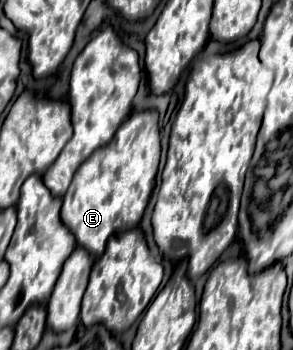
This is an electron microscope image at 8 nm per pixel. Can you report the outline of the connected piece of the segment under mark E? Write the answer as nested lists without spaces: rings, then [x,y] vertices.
[[[142,110],[132,112],[116,130],[114,138],[94,150],[74,172],[72,184],[64,194],[62,222],[76,236],[78,246],[86,248],[92,256],[100,256],[106,240],[112,234],[138,226],[144,208],[150,200],[154,178],[160,162],[160,134],[158,112]]]

